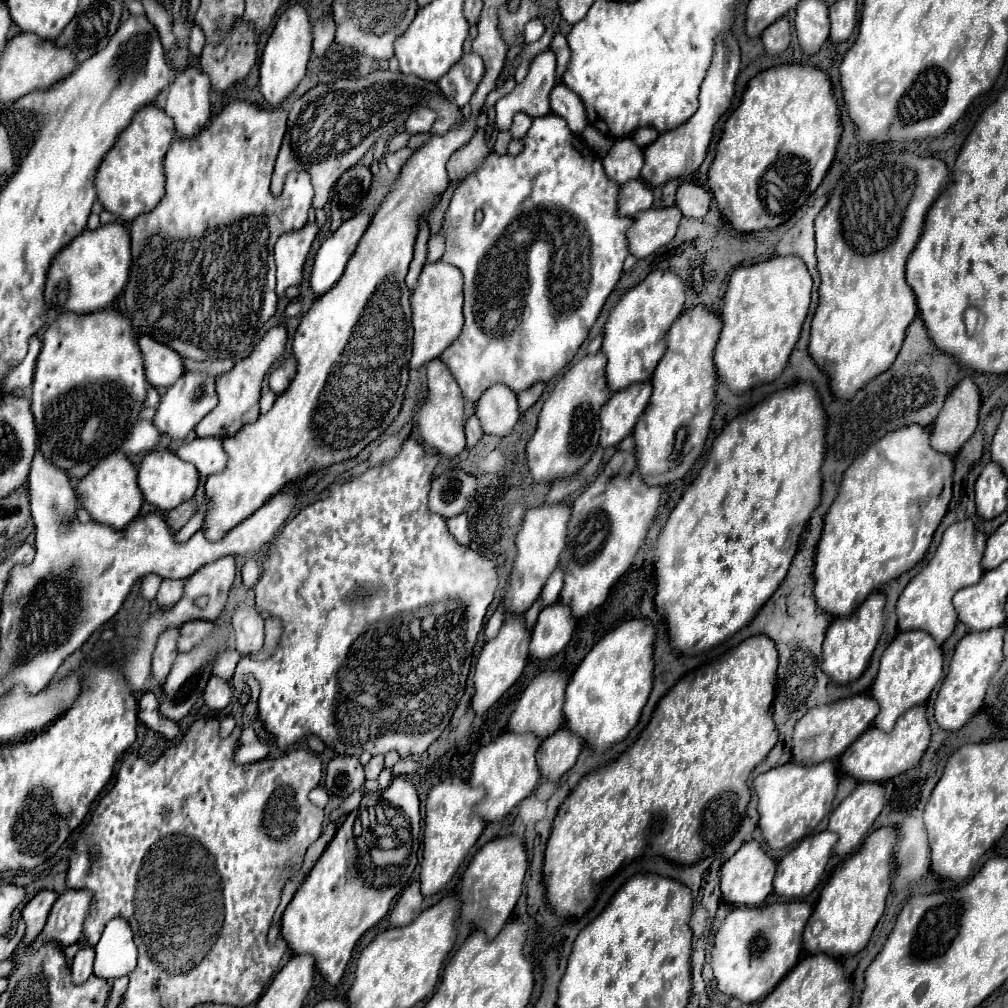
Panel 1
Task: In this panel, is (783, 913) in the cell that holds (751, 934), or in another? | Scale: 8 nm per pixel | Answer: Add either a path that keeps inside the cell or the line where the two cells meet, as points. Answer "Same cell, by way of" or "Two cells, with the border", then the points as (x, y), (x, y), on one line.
Same cell, by way of (765, 923)

